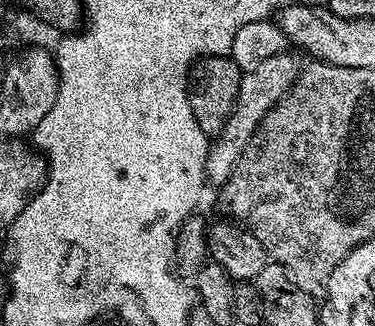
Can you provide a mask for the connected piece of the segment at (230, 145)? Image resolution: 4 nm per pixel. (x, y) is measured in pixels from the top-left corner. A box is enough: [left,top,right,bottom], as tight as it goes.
[206,51,302,187]

